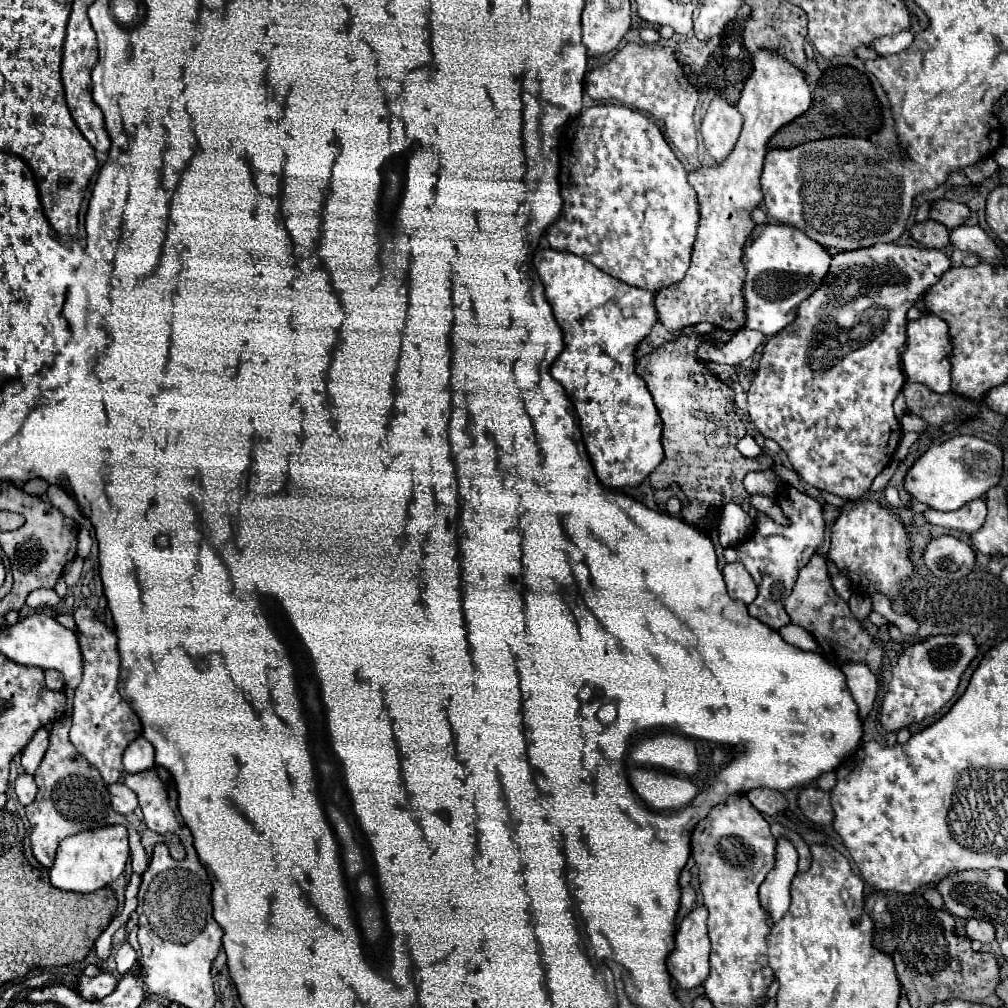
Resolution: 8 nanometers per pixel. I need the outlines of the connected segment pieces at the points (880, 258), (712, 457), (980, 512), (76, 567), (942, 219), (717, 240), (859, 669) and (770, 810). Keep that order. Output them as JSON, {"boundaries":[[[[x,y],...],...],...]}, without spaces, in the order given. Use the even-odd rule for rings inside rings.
{"boundaries":[[[[875,244],[875,246],[869,246],[869,248],[861,248],[861,250],[853,250],[853,252],[839,252],[833,256],[831,260],[831,268],[829,268],[829,274],[827,274],[827,282],[815,292],[811,294],[801,306],[799,306],[799,314],[797,314],[797,320],[793,324],[789,324],[789,328],[783,328],[777,336],[773,336],[767,344],[765,344],[765,352],[763,352],[763,358],[759,362],[759,370],[755,374],[755,380],[747,392],[747,402],[749,402],[749,414],[751,414],[751,420],[753,424],[761,430],[761,434],[765,438],[773,438],[783,450],[785,454],[789,456],[791,460],[791,466],[793,470],[801,476],[803,482],[819,488],[819,490],[825,490],[829,493],[837,495],[846,501],[854,501],[857,498],[861,498],[873,478],[889,464],[891,456],[895,454],[897,446],[899,446],[899,440],[901,440],[901,426],[893,414],[893,400],[897,396],[897,392],[901,390],[903,382],[905,382],[905,376],[901,372],[901,360],[899,360],[899,350],[905,346],[905,322],[907,322],[907,310],[925,294],[925,290],[935,284],[943,272],[947,272],[951,268],[951,258],[943,252],[943,250],[933,250],[933,248],[917,248],[917,246],[899,246],[899,244]],[[879,278],[893,278],[893,282],[889,284],[879,284],[877,280]],[[855,280],[861,280],[865,286],[861,290],[859,296],[855,296],[849,304],[839,304],[835,298],[831,298],[829,294],[847,294],[847,288],[851,288]]],[[[679,334],[673,342],[663,344],[649,356],[637,362],[637,374],[645,380],[659,416],[663,420],[663,448],[665,458],[649,474],[653,488],[667,488],[677,484],[687,496],[687,504],[681,516],[687,524],[715,532],[719,526],[719,510],[725,496],[737,496],[745,500],[749,494],[743,486],[747,472],[761,472],[773,466],[773,458],[745,458],[737,450],[737,442],[745,436],[743,422],[735,416],[733,390],[711,374],[697,358],[695,350],[703,336]],[[655,480],[655,482],[653,482]]],[[[971,500],[969,504],[965,504],[965,508],[959,508],[957,512],[935,512],[935,510],[927,510],[923,514],[931,524],[937,524],[941,528],[949,528],[949,530],[961,530],[965,534],[973,534],[977,532],[987,516],[987,506],[985,500]]],[[[75,558],[73,562],[67,564],[65,572],[63,572],[63,578],[67,584],[75,584],[79,580],[79,574],[81,574],[81,568],[83,568],[83,560],[81,558]]],[[[937,200],[931,202],[931,210],[929,210],[929,218],[951,228],[957,228],[961,224],[967,222],[971,210],[967,208],[967,204],[961,202],[953,202],[953,200]]],[[[765,50],[757,52],[753,58],[753,74],[745,82],[737,104],[739,112],[743,114],[743,130],[733,152],[729,154],[729,160],[723,160],[711,168],[701,166],[689,172],[689,182],[699,196],[701,214],[691,266],[679,284],[663,288],[655,296],[659,320],[669,332],[679,332],[685,326],[699,322],[709,322],[729,332],[737,332],[741,326],[745,326],[745,266],[741,258],[745,240],[755,228],[751,212],[763,200],[759,178],[765,154],[769,150],[767,144],[781,126],[807,112],[809,106],[811,94],[805,82],[805,74],[779,54]]],[[[863,662],[845,664],[845,668],[841,668],[841,670],[847,676],[849,692],[851,692],[851,696],[855,698],[855,702],[859,706],[859,718],[861,718],[861,722],[865,722],[871,708],[873,708],[873,702],[875,702],[877,676]]],[[[755,788],[753,792],[747,794],[749,802],[767,816],[775,816],[781,814],[787,808],[787,798],[781,792],[773,792],[769,788]]]]}

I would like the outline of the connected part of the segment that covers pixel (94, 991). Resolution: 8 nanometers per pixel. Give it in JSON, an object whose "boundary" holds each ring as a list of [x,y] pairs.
{"boundary":[[[101,972],[95,978],[81,978],[79,982],[79,994],[85,1000],[103,1000],[105,996],[109,996],[117,986],[117,980],[111,972]]]}

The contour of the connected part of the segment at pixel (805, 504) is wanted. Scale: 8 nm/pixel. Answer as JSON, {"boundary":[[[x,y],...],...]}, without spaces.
{"boundary":[[[789,488],[787,494],[779,496],[777,502],[783,508],[783,512],[791,518],[791,526],[783,528],[775,524],[769,516],[757,514],[753,536],[741,544],[725,548],[725,560],[741,562],[759,588],[757,598],[749,604],[749,614],[773,630],[779,630],[781,626],[789,624],[789,616],[783,608],[783,602],[791,594],[799,570],[809,562],[809,558],[817,552],[817,548],[821,548],[825,536],[823,506],[817,500],[801,494],[795,488]]]}

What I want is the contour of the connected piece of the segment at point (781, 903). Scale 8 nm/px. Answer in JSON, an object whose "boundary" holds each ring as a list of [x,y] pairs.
{"boundary":[[[779,836],[775,846],[775,866],[759,888],[759,900],[771,914],[773,922],[779,922],[789,910],[789,886],[797,874],[797,852],[789,838]]]}

